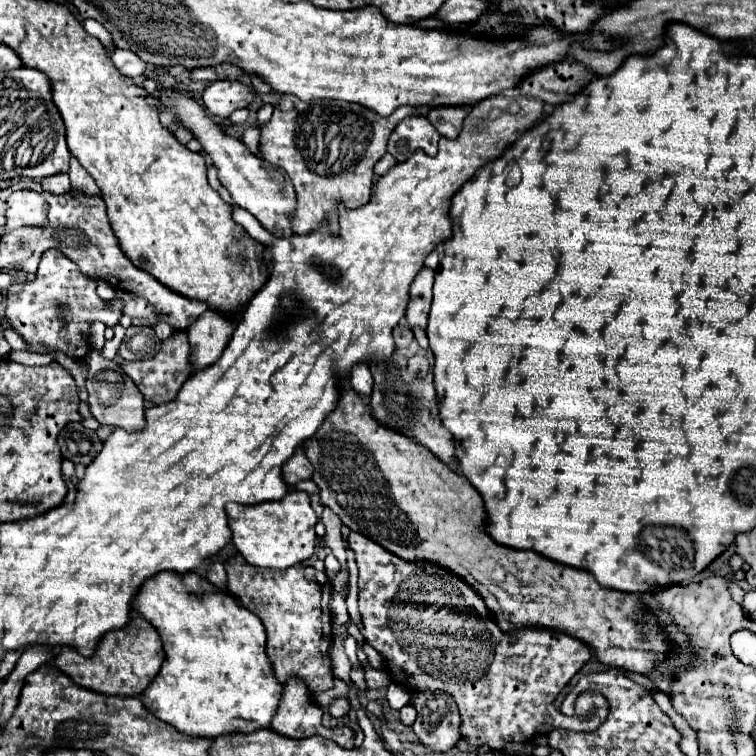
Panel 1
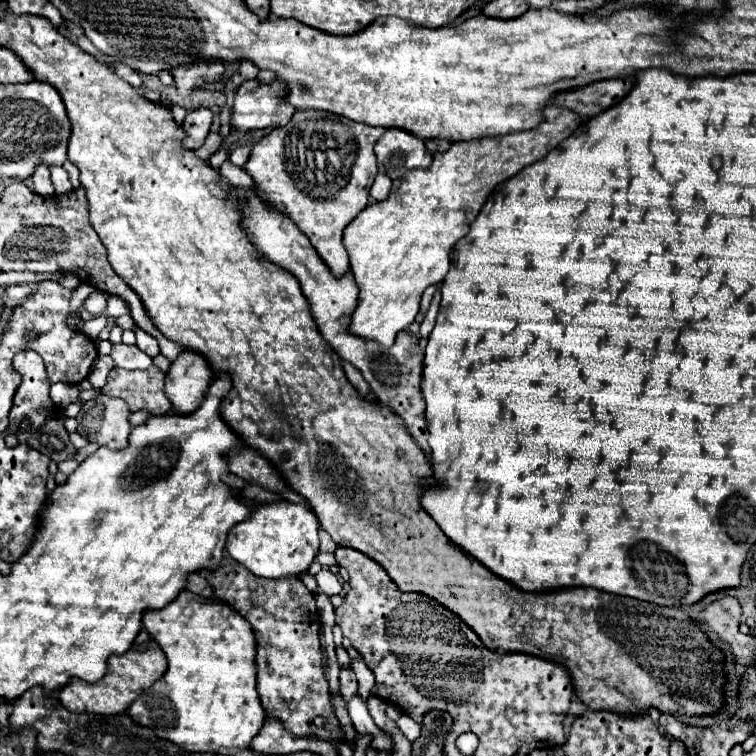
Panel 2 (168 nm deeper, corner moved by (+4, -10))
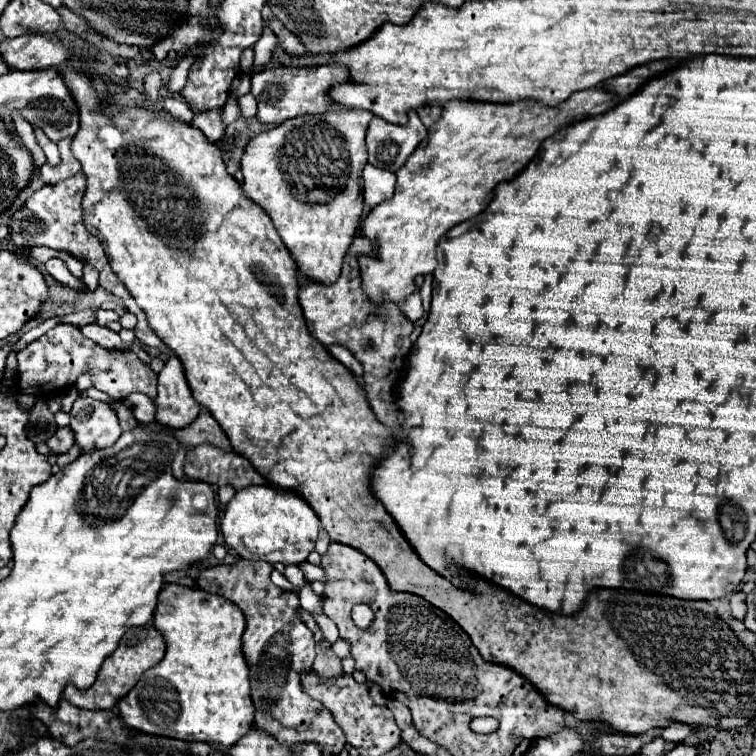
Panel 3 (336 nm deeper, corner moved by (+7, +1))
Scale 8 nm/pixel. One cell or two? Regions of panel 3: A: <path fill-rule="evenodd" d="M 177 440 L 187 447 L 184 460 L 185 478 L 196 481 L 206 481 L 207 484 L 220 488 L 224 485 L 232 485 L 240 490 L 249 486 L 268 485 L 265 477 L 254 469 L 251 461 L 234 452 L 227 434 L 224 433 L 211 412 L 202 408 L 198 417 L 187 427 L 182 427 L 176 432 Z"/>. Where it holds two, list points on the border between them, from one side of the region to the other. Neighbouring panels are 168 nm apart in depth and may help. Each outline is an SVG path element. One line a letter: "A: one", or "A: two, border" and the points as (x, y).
A: two, border (187, 448), (208, 443), (233, 452)

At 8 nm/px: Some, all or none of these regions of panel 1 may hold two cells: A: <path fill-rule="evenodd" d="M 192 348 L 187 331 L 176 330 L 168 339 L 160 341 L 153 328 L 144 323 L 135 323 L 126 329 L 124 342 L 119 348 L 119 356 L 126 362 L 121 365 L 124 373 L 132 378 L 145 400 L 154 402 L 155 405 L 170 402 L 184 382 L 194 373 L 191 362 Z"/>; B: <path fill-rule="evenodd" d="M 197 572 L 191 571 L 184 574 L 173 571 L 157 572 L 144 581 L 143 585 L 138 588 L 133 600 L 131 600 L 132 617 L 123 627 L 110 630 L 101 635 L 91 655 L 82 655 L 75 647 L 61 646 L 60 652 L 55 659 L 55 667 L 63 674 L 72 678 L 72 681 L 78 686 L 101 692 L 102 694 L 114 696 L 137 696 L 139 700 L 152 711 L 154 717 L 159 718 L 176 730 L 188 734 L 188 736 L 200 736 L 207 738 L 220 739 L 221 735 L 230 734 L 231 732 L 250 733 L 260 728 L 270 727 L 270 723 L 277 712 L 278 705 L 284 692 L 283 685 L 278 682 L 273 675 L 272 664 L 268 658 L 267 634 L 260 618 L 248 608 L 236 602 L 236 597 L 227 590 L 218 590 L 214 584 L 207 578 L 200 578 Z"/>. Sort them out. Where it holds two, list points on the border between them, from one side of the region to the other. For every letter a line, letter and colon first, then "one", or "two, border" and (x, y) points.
A: two, border (161, 341), (160, 349), (152, 357), (126, 361)
B: two, border (132, 614), (141, 615), (155, 629), (161, 641), (164, 654), (157, 673), (139, 697)

